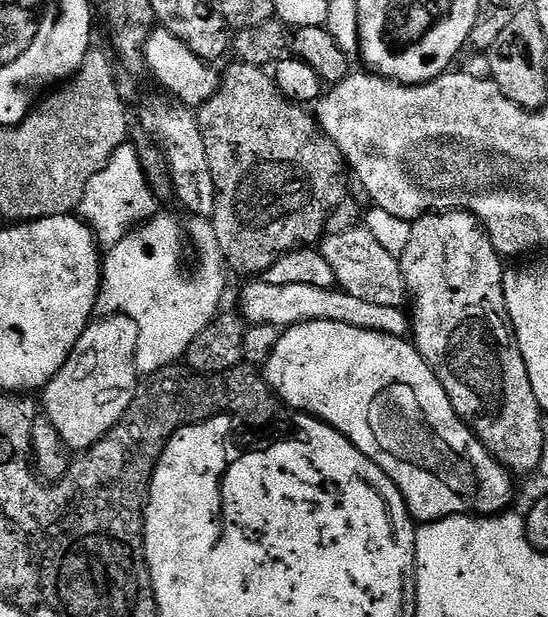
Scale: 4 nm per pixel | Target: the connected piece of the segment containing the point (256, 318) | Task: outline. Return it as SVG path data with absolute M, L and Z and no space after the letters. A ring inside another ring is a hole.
M250 281L240 295L238 313L247 324L261 328L280 327L287 329L306 321L338 321L354 325L367 331L378 331L395 339L405 338L412 330L412 320L404 307L383 307L370 305L370 301L361 301L350 297L350 293L335 286L315 288L314 285L270 285L263 281Z

